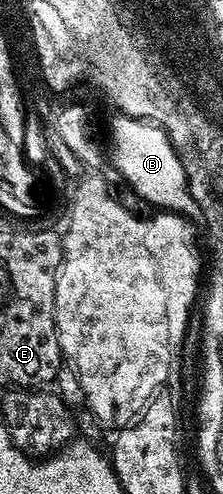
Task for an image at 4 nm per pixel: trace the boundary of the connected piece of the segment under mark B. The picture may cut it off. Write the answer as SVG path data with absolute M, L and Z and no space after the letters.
M115 113L110 119L111 161L134 191L154 208L175 212L194 224L202 224L202 209L196 201L187 173L170 134L156 122Z

